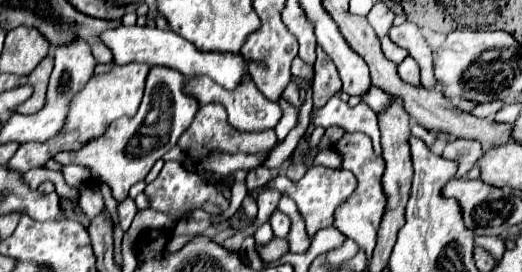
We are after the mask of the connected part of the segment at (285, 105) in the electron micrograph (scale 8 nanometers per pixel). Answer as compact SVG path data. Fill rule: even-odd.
M282 97L278 99L278 105L282 107L284 111L284 117L280 119L278 125L275 127L275 132L279 141L283 141L287 134L298 123L298 109L294 105L290 105L288 101L284 101Z

